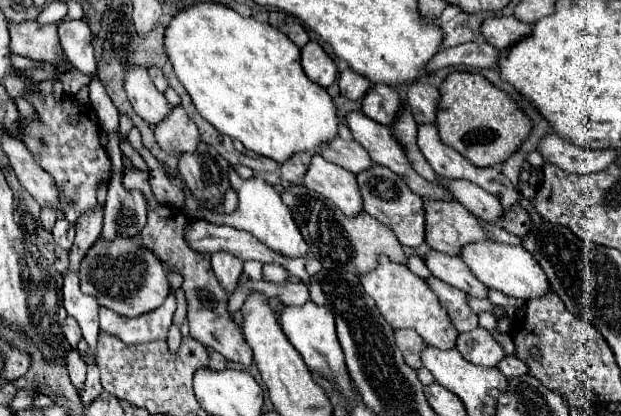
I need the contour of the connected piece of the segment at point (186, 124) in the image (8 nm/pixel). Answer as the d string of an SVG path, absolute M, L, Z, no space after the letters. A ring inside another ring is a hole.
M172 107L170 115L154 129L154 133L160 149L174 157L182 153L194 153L200 141L194 121L190 121L182 107Z

